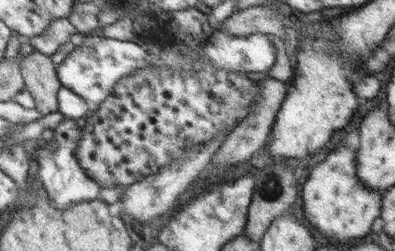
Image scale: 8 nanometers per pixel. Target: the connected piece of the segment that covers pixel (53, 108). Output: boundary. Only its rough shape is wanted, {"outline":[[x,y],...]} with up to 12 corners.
{"outline":[[50,51],[22,64],[27,89],[43,115],[60,111],[64,85]]}

